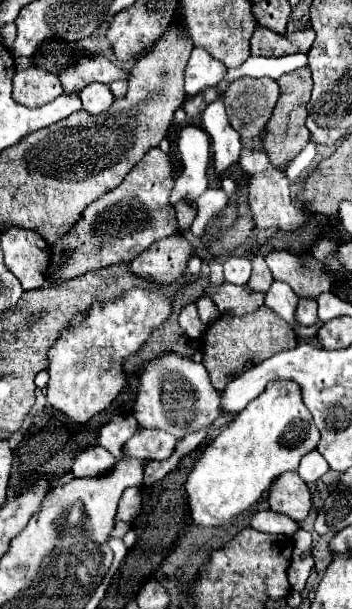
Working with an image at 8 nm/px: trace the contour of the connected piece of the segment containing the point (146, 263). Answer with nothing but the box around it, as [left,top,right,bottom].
[130,234,190,286]

